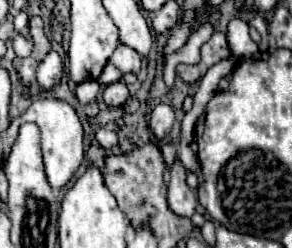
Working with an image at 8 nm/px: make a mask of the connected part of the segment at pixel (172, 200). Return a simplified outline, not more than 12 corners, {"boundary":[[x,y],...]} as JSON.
{"boundary":[[174,158],[168,206],[178,216],[196,212],[196,194],[186,184],[186,168]]}

